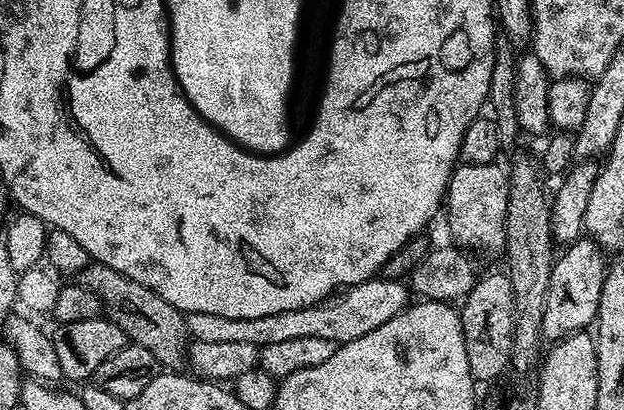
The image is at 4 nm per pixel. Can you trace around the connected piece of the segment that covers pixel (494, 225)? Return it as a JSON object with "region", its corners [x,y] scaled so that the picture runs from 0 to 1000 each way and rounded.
{"region":[[[792,393],[787,398],[747,398],[726,410],[726,429],[720,437],[720,463],[716,468],[716,515],[720,505],[720,563],[726,571],[724,590],[740,607],[750,607],[753,615],[766,617],[772,612],[777,622],[790,622],[808,615],[809,610],[809,541],[813,539],[813,490],[816,488],[816,422],[806,405],[801,407],[801,395]]]}

